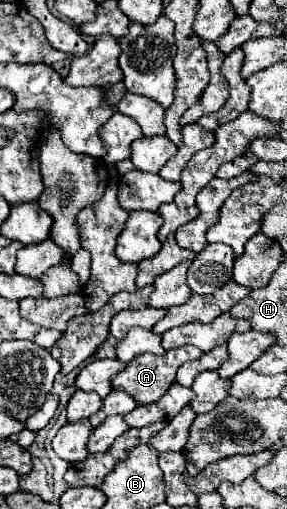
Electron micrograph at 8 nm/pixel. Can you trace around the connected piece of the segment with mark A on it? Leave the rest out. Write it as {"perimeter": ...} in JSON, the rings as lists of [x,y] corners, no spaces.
{"perimeter":[[[184,345],[184,347],[176,347],[176,349],[170,349],[166,351],[166,355],[158,357],[158,355],[150,355],[150,353],[142,353],[140,357],[134,357],[130,363],[126,363],[126,369],[122,369],[116,377],[112,377],[112,387],[114,389],[120,389],[120,391],[126,391],[128,395],[132,395],[140,405],[144,403],[154,403],[158,401],[166,391],[168,387],[174,383],[174,377],[176,377],[176,371],[182,363],[186,361],[192,361],[196,357],[200,357],[202,351],[198,347],[192,347],[192,345]]]}

